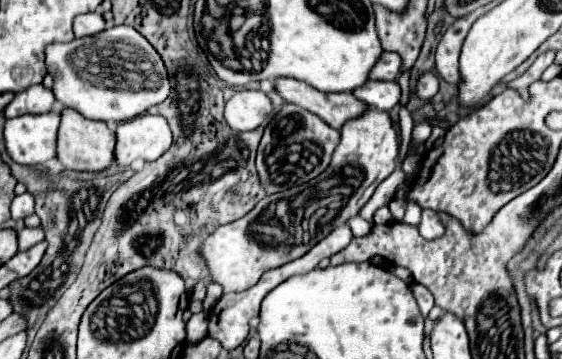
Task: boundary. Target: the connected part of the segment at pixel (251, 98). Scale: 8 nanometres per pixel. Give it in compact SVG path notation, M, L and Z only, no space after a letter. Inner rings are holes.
M240 90L228 102L224 118L238 132L256 130L272 114L272 100L262 90Z

